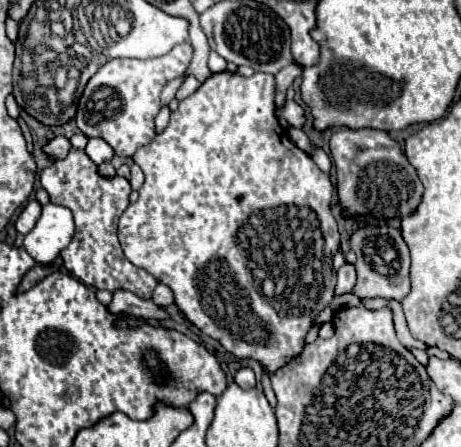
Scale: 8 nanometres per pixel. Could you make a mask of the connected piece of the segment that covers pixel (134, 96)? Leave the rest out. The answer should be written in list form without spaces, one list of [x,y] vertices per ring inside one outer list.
[[[177,44],[171,52],[149,58],[149,60],[133,60],[133,58],[117,58],[103,64],[87,82],[79,104],[75,122],[77,128],[93,138],[103,138],[109,142],[117,156],[129,158],[137,152],[137,148],[149,144],[155,138],[155,116],[161,108],[159,94],[163,86],[181,76],[193,56],[193,48],[189,44]]]

